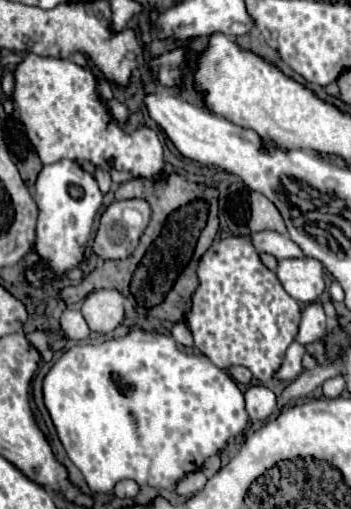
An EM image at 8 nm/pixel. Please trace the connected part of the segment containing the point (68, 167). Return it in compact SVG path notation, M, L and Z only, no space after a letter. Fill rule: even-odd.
M58 160L40 170L34 184L34 200L40 210L36 252L48 260L48 266L52 266L58 276L62 276L66 270L84 260L84 246L94 228L94 220L102 210L102 192L94 176L80 168L74 160Z

